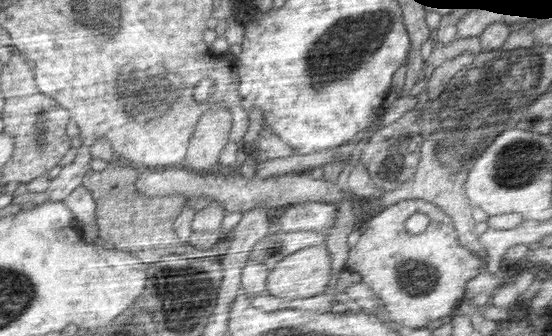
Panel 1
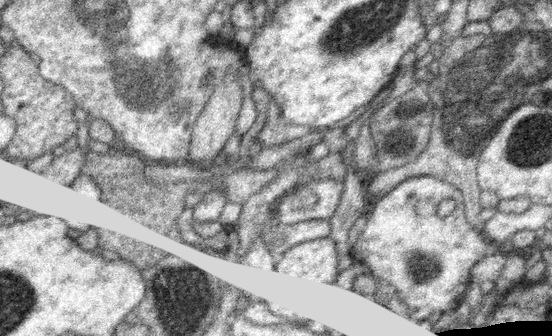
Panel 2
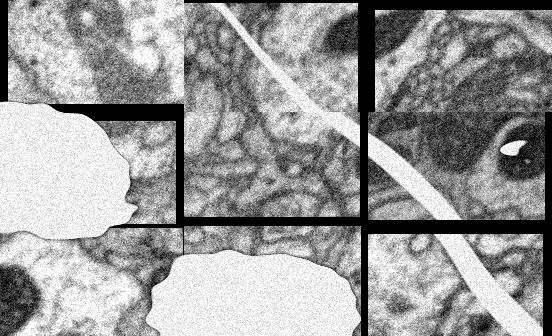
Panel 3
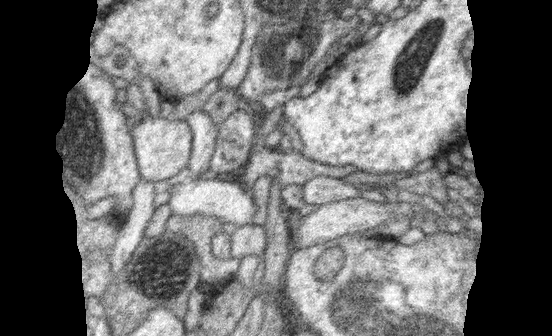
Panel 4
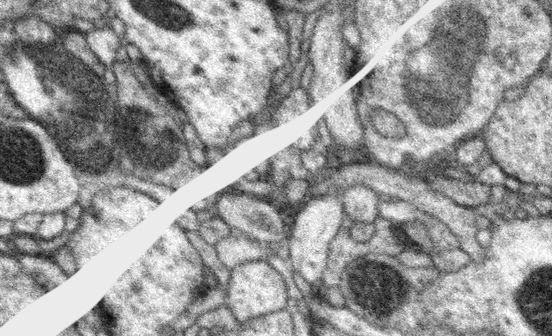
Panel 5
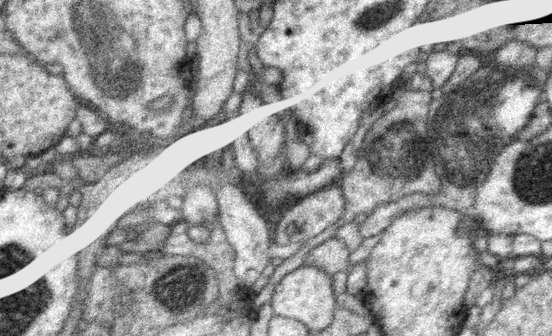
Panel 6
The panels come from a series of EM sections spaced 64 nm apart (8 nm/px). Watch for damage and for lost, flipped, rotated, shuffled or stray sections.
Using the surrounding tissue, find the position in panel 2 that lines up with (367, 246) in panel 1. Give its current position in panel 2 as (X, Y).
(372, 232)

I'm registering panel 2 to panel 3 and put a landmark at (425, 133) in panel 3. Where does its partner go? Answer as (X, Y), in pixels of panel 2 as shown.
(435, 120)

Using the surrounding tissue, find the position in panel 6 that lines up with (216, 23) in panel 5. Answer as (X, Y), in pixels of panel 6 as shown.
(325, 28)

